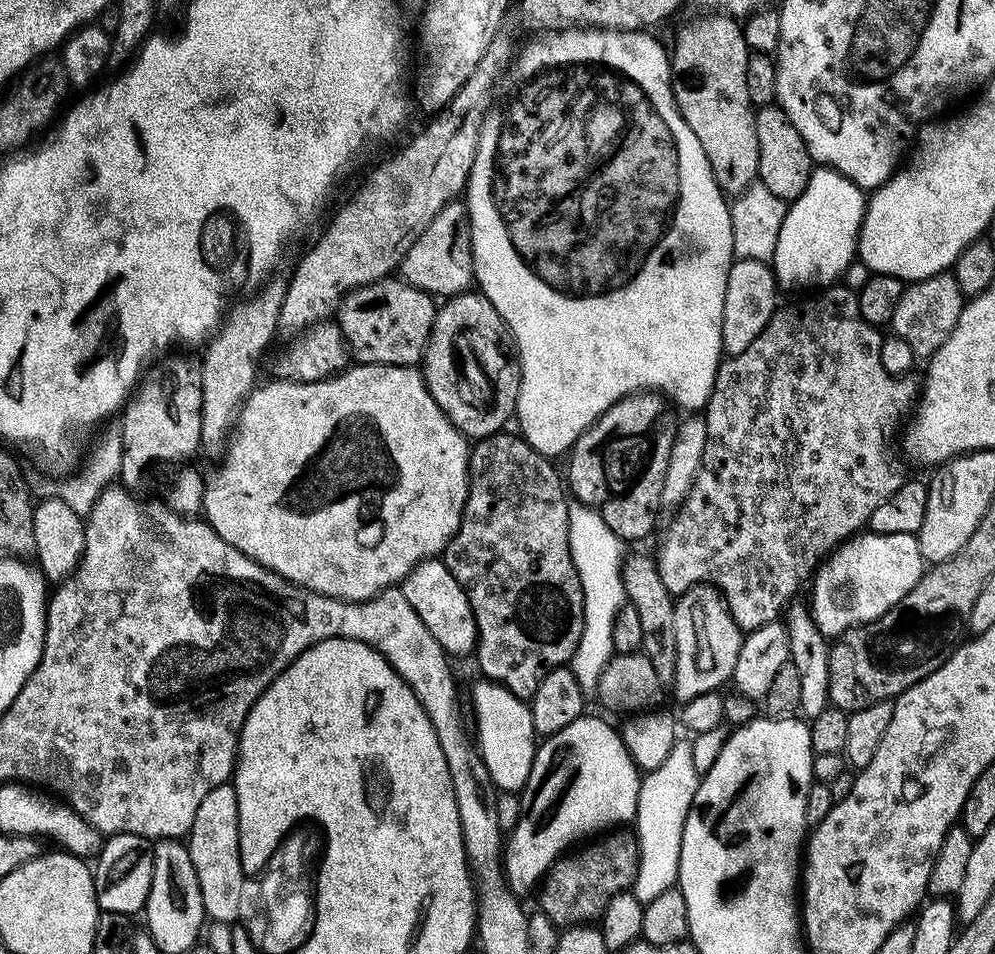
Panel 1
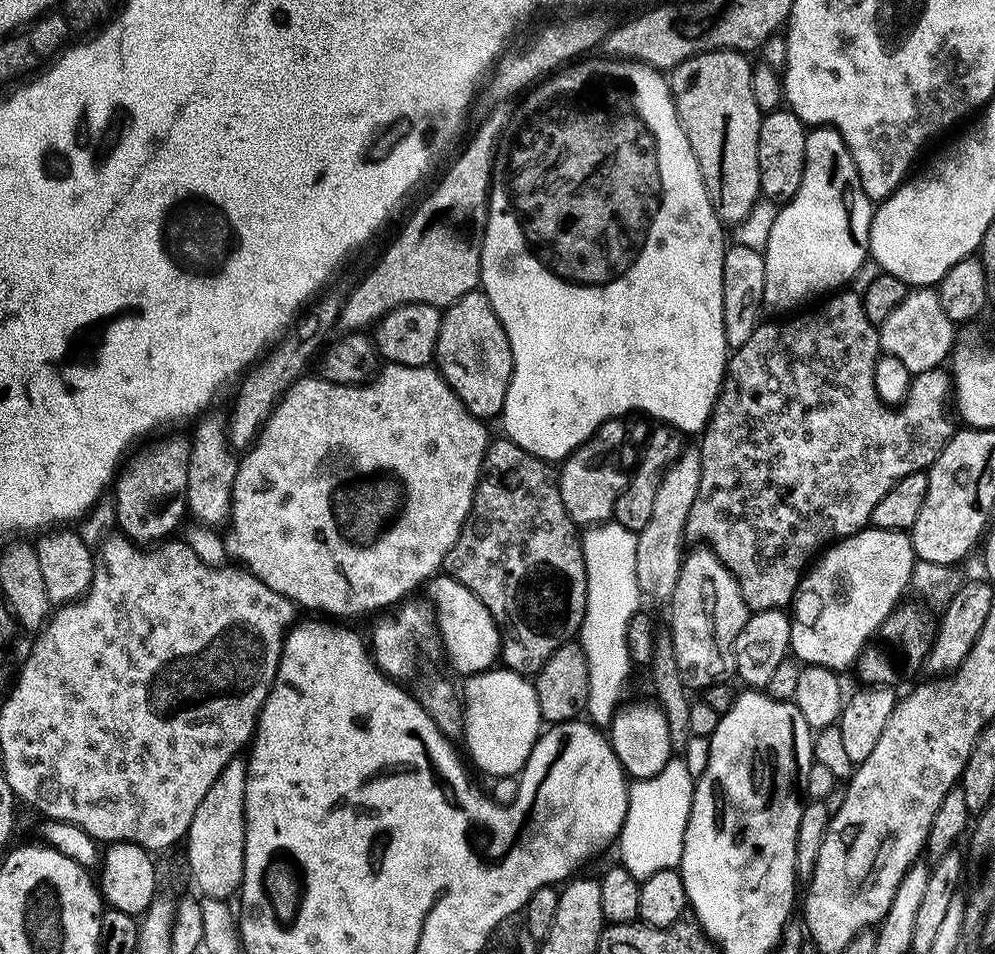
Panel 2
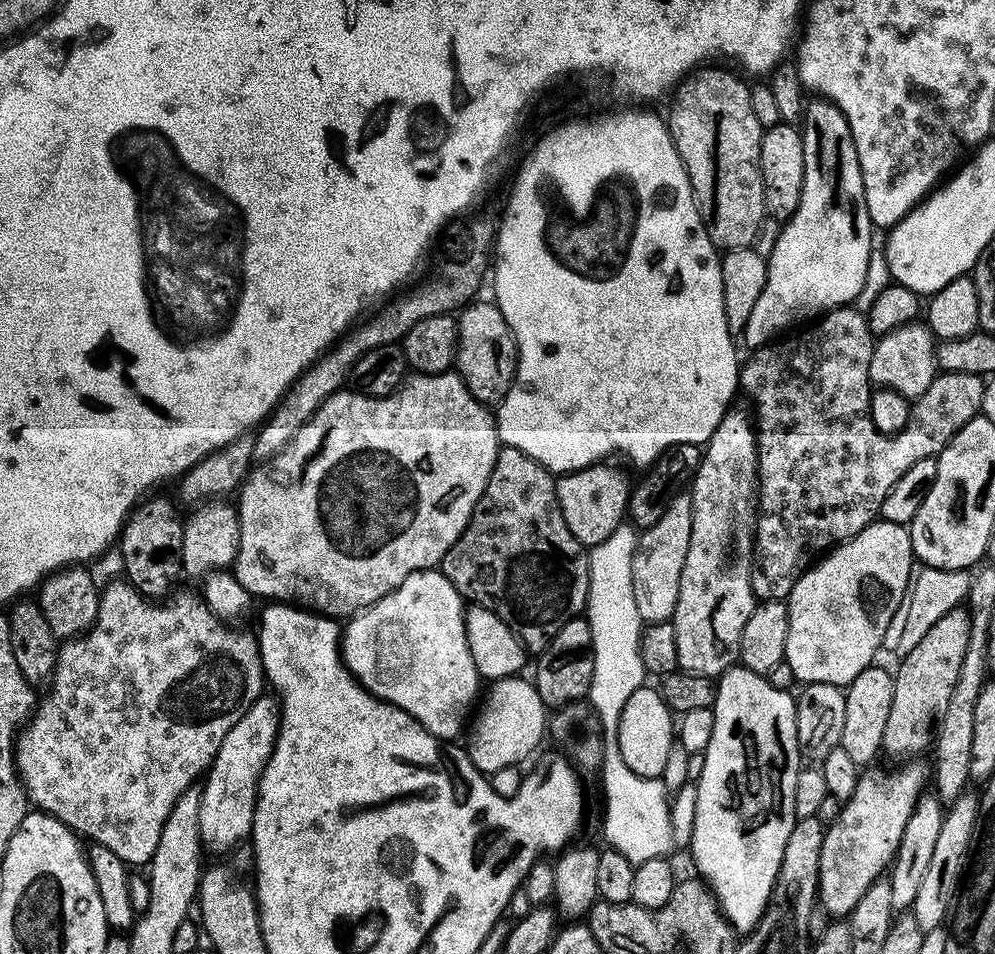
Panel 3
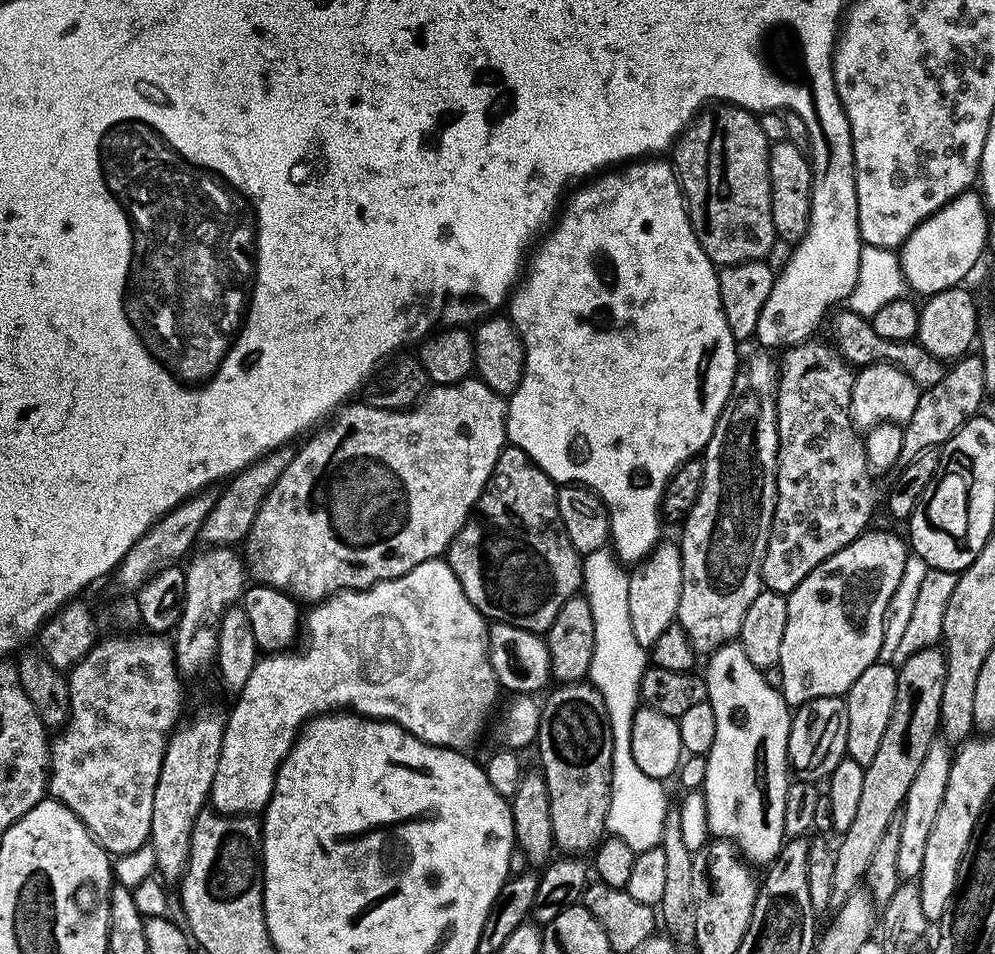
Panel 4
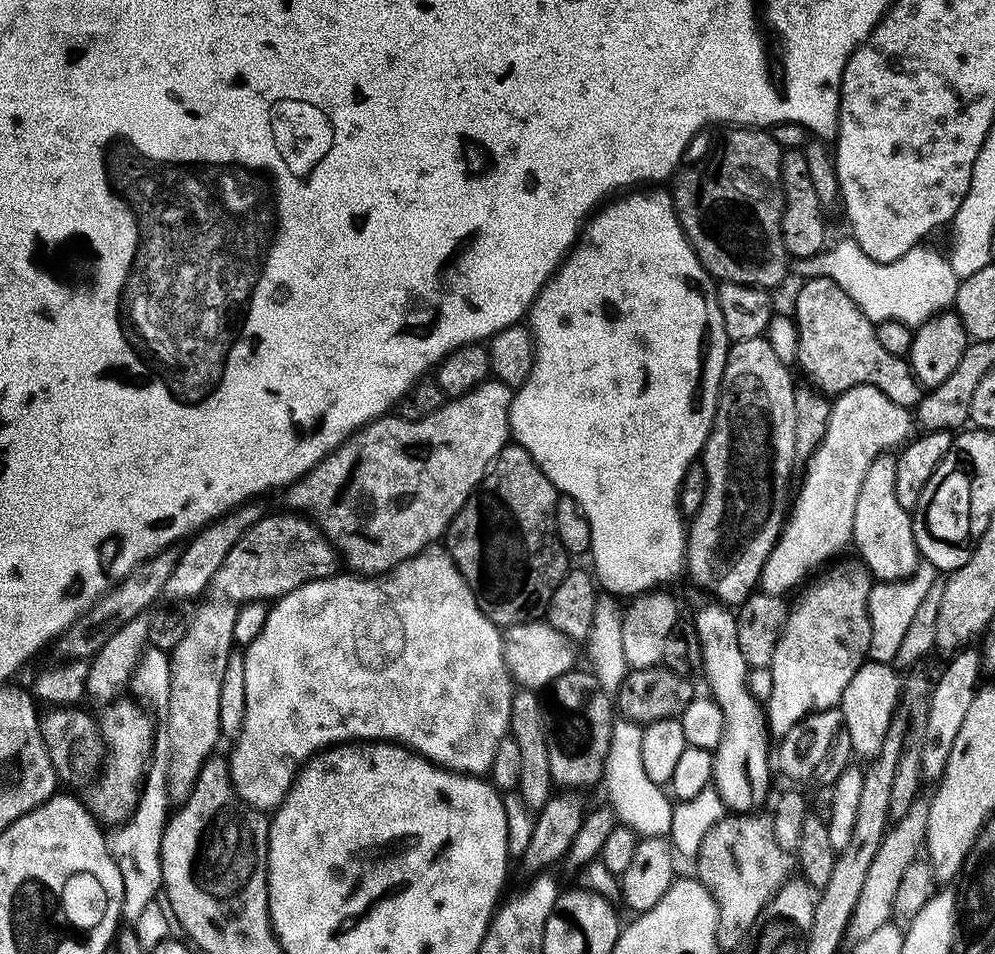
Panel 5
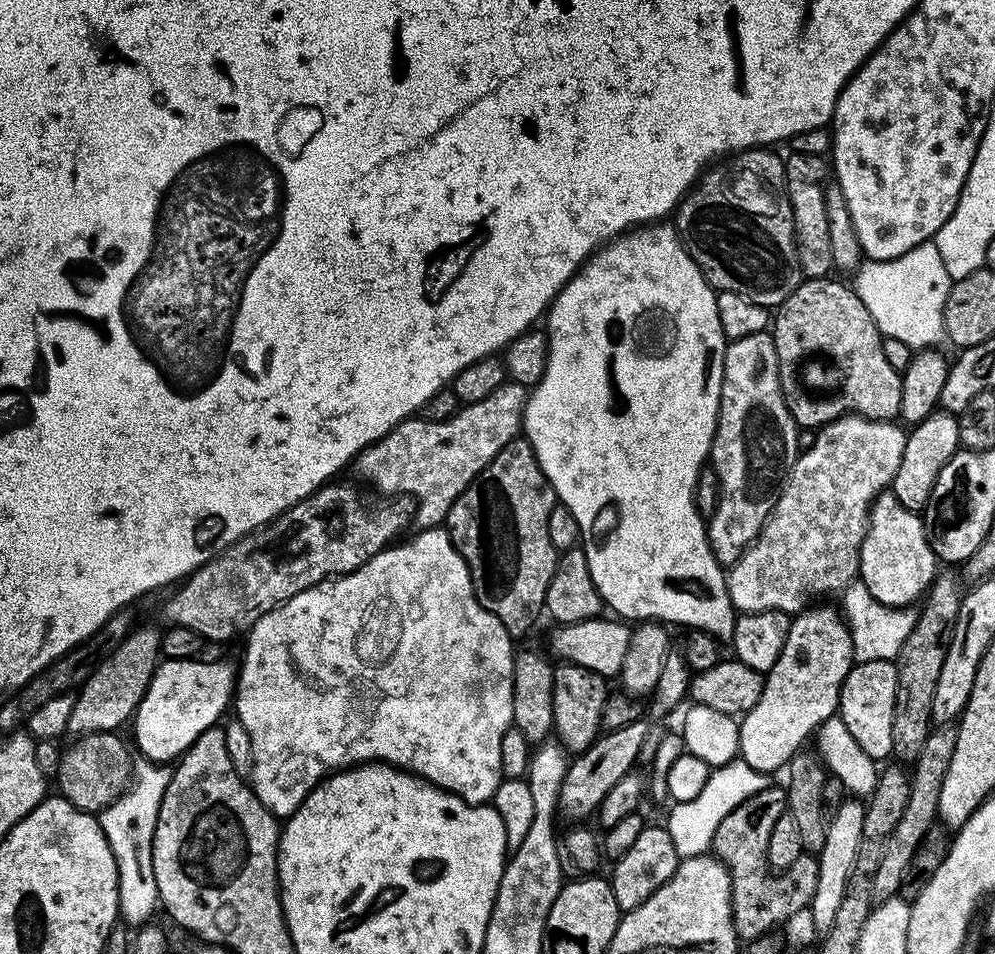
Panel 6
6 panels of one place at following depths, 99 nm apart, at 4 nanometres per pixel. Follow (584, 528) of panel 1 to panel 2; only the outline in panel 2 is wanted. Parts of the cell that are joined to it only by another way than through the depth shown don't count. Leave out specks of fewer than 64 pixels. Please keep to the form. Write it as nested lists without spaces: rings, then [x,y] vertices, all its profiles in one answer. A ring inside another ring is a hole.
[[[615,522],[589,527],[582,536],[588,597],[578,642],[584,647],[590,674],[586,716],[597,726],[612,723],[621,701],[622,688],[628,680],[628,671],[634,668],[626,650],[626,626],[630,626],[630,618],[642,608],[638,578],[634,574],[638,554],[636,537],[637,533]]]

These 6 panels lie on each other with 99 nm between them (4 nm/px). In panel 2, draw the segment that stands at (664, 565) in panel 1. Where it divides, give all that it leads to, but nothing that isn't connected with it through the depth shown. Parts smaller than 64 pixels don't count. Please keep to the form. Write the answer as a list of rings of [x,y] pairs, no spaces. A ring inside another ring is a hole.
[[[840,290],[829,295],[823,301],[825,304],[809,316],[796,316],[793,320],[776,318],[780,320],[774,321],[773,324],[757,324],[746,346],[735,349],[729,355],[728,366],[724,369],[724,381],[721,382],[720,393],[716,396],[716,405],[713,406],[712,414],[699,437],[701,440],[700,444],[698,443],[698,451],[702,462],[702,478],[698,482],[698,498],[694,498],[694,506],[690,506],[690,518],[686,522],[684,539],[688,542],[710,542],[713,554],[730,569],[740,583],[742,598],[752,612],[771,608],[787,609],[796,595],[801,578],[813,563],[817,553],[827,549],[833,541],[844,540],[847,536],[869,527],[874,506],[878,506],[886,490],[890,490],[894,482],[906,478],[906,474],[931,468],[938,454],[942,454],[942,450],[950,442],[954,431],[952,420],[948,417],[948,408],[950,412],[954,404],[954,387],[951,375],[943,367],[915,373],[906,398],[900,404],[889,406],[880,401],[874,390],[874,366],[876,357],[881,355],[880,334],[877,325],[872,324],[870,318],[866,318],[863,295],[859,291],[848,291]]]

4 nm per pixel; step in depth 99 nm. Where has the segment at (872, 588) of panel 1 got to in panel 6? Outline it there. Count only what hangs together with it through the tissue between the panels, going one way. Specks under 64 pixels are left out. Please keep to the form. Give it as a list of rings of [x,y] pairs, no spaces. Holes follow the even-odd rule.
[[[809,606],[793,619],[790,634],[786,634],[786,646],[778,662],[764,676],[764,689],[757,705],[742,716],[740,726],[739,759],[754,770],[773,774],[785,767],[795,754],[805,746],[804,739],[811,737],[822,722],[837,715],[840,707],[840,687],[844,685],[846,674],[854,663],[852,642],[849,628],[842,619],[841,613],[824,606]]]

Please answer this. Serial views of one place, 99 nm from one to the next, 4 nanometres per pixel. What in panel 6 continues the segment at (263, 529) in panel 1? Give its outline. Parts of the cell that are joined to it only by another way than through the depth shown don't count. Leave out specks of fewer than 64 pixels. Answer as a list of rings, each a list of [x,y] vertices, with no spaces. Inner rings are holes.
[[[505,382],[490,398],[461,407],[449,420],[409,418],[378,442],[361,450],[354,469],[380,494],[410,494],[416,501],[414,524],[417,529],[441,527],[450,506],[470,486],[470,482],[506,446],[517,439],[522,428],[529,389]]]

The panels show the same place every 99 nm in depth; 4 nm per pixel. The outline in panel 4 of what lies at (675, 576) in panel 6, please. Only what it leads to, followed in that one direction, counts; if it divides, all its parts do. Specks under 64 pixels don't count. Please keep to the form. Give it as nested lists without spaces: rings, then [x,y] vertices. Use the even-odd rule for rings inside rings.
[[[644,158],[581,183],[573,191],[577,192],[567,197],[566,212],[561,211],[547,229],[543,237],[544,244],[540,248],[541,256],[537,260],[527,261],[527,271],[510,297],[510,319],[524,343],[524,373],[506,404],[507,439],[515,447],[521,448],[533,464],[537,464],[557,485],[583,486],[598,494],[600,501],[608,507],[611,547],[615,555],[628,566],[639,564],[652,553],[661,539],[660,499],[666,482],[681,464],[699,457],[710,442],[710,434],[714,434],[716,420],[728,401],[738,367],[738,342],[730,334],[730,326],[726,326],[726,314],[722,310],[722,298],[718,290],[717,265],[713,264],[706,250],[702,250],[690,226],[684,195],[680,193],[680,182],[671,163],[664,161],[663,164],[660,160],[663,159]],[[739,642],[723,644],[707,657],[707,702],[714,710],[714,746],[706,754],[705,780],[702,785],[706,802],[708,831],[713,837],[730,840],[753,865],[767,866],[784,843],[784,818],[786,816],[786,790],[790,783],[788,739],[792,725],[790,706],[781,690],[771,689],[763,671],[746,658]]]

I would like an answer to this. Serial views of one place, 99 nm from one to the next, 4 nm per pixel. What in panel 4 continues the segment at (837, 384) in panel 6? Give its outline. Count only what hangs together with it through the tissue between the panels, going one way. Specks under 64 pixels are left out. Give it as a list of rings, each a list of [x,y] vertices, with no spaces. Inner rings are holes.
[[[851,310],[837,311],[832,320],[831,343],[837,352],[853,366],[867,366],[869,364],[894,364],[901,368],[912,379],[917,388],[923,390],[942,382],[946,371],[945,361],[931,356],[919,342],[890,342],[886,338],[878,338],[874,334],[871,319],[859,316]]]

